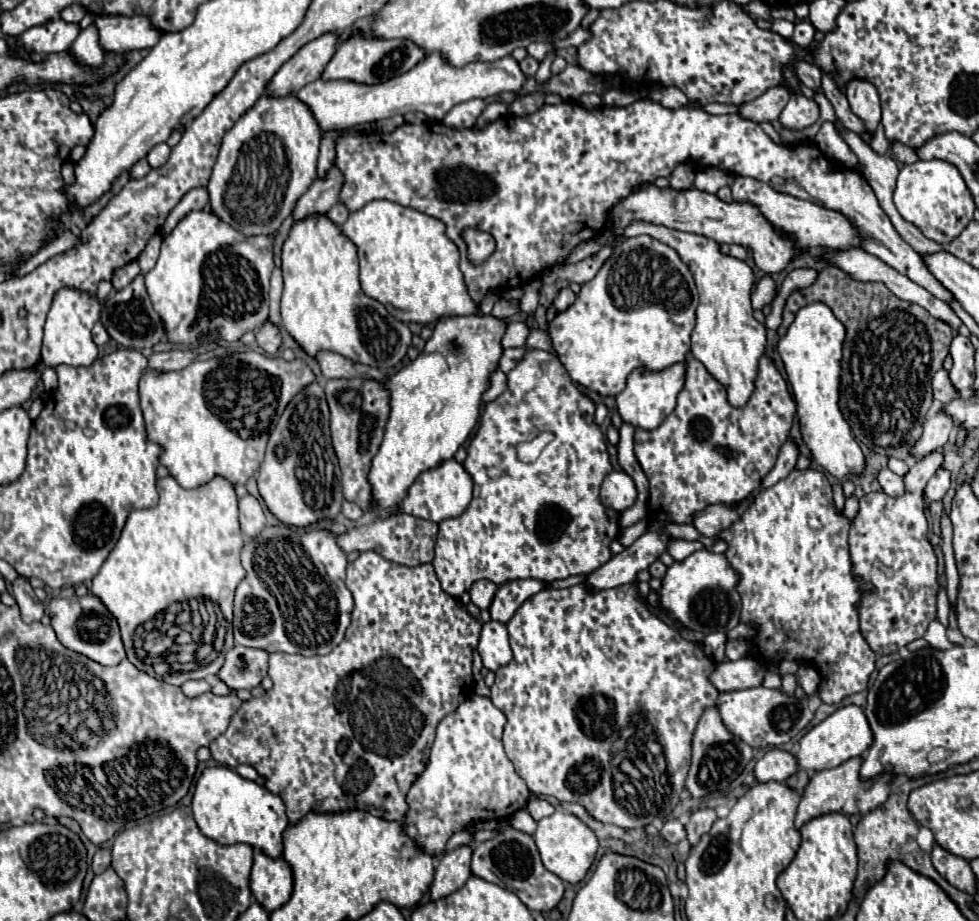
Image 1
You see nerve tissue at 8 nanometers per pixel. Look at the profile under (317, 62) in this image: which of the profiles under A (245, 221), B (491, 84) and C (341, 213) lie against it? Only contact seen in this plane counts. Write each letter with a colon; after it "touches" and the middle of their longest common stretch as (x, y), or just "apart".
A: touches (279, 95)
B: touches (308, 83)
C: apart

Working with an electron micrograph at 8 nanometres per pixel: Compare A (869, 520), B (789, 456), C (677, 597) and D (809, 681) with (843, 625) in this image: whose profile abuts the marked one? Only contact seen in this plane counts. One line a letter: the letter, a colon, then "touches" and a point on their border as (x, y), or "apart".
A: touches (861, 594)
B: touches (778, 481)
C: touches (737, 584)
D: touches (817, 673)

